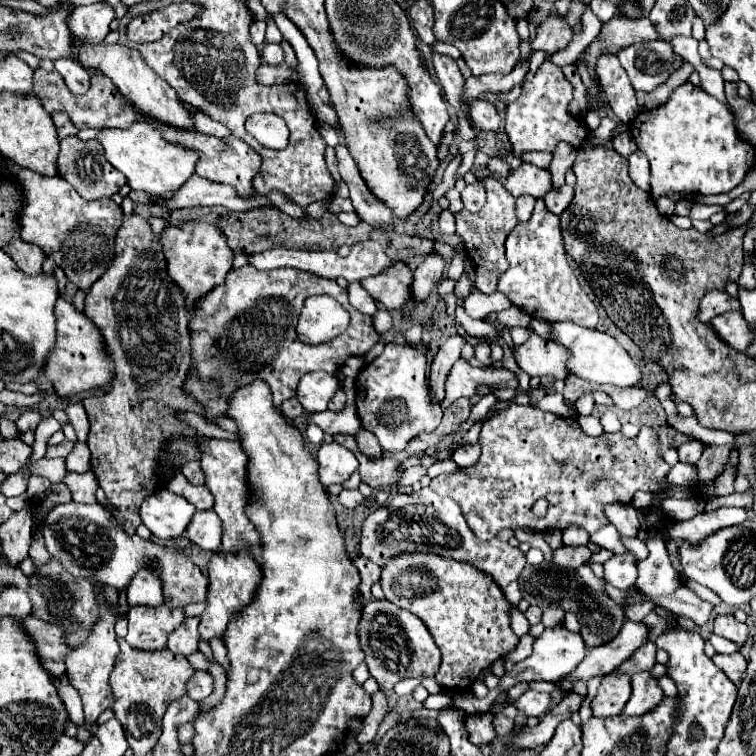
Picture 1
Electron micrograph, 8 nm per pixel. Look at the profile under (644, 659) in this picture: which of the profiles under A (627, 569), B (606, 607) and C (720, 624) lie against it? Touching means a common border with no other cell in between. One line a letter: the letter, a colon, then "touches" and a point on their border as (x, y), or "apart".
A: apart
B: apart
C: apart

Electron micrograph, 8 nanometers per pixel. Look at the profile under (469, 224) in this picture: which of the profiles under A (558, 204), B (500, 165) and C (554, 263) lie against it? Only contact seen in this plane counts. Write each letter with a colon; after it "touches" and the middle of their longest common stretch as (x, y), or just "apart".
A: apart
B: touches (496, 177)
C: touches (505, 256)

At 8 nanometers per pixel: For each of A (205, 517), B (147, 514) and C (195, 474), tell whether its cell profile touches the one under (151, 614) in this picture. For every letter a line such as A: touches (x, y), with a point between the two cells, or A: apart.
A: apart
B: apart
C: apart

